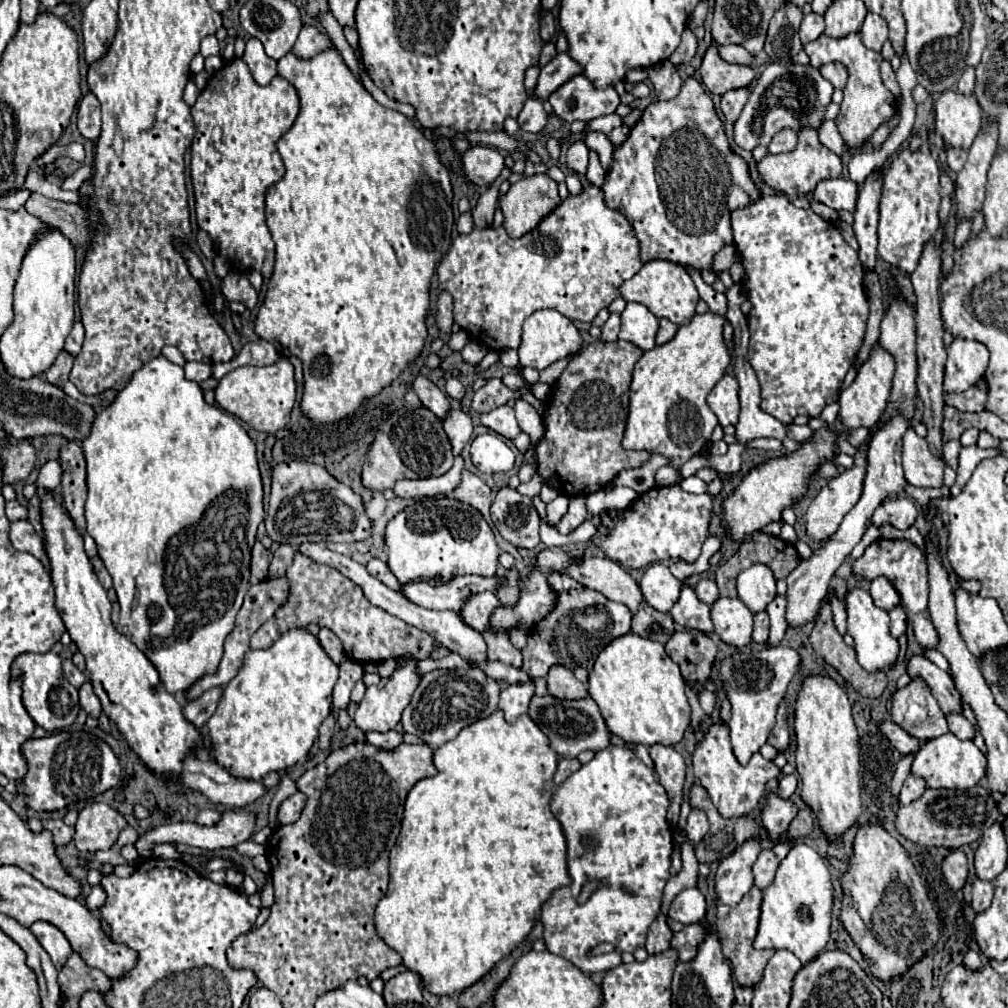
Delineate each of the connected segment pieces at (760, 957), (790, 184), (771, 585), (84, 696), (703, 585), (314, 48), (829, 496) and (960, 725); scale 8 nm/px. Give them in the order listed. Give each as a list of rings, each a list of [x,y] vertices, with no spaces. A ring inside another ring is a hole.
[[[752,887],[740,901],[738,905],[722,905],[718,903],[718,915],[716,915],[716,929],[720,933],[722,939],[722,947],[724,947],[724,957],[732,963],[732,971],[734,971],[734,979],[738,981],[738,985],[742,987],[754,987],[764,973],[764,967],[768,963],[768,959],[776,953],[774,949],[764,949],[764,951],[756,951],[752,947],[756,931],[758,931],[758,919],[760,919],[760,905],[762,905],[762,891],[758,887]]]
[[[806,127],[800,129],[798,145],[792,151],[782,155],[766,155],[758,163],[758,171],[774,191],[780,191],[784,195],[808,195],[814,191],[814,185],[818,185],[818,181],[840,177],[842,161],[836,153],[832,153],[818,141],[818,133],[814,129]]]
[[[752,565],[738,575],[738,597],[752,611],[764,611],[776,597],[776,579],[766,565]]]
[[[86,681],[78,691],[80,691],[80,705],[82,705],[82,709],[84,709],[88,715],[98,717],[100,711],[102,711],[102,707],[100,707],[100,699],[96,697],[90,681]]]
[[[708,577],[700,579],[700,581],[696,583],[694,591],[696,591],[698,599],[704,601],[704,603],[708,603],[708,605],[712,605],[712,603],[718,599],[718,585],[716,585],[714,579],[708,579]]]
[[[304,25],[302,31],[300,31],[300,35],[298,35],[298,41],[294,43],[292,53],[296,57],[310,59],[310,57],[316,57],[318,53],[322,53],[326,49],[332,49],[332,47],[334,45],[332,45],[330,37],[324,31],[316,29],[314,25]]]
[[[868,443],[858,449],[858,455],[854,457],[856,465],[852,469],[846,469],[840,477],[830,479],[820,489],[820,493],[814,497],[814,501],[810,503],[810,507],[806,511],[806,535],[812,541],[826,541],[826,537],[832,537],[838,531],[844,515],[858,503],[858,499],[862,495],[862,481],[866,475],[866,453],[868,453]]]
[[[958,713],[948,715],[948,727],[958,739],[974,739],[976,735],[974,725],[964,715],[958,715]]]

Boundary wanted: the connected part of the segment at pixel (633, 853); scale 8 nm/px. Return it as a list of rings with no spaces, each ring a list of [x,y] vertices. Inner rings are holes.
[[[608,745],[598,751],[592,761],[582,765],[576,773],[572,773],[560,787],[556,787],[554,797],[550,801],[552,815],[560,821],[566,845],[568,845],[568,873],[572,883],[568,887],[560,887],[552,893],[552,897],[544,903],[543,940],[554,955],[560,955],[574,963],[580,971],[592,975],[608,971],[622,963],[620,955],[624,951],[634,953],[644,947],[646,933],[652,921],[660,913],[660,901],[666,881],[670,879],[670,853],[674,847],[674,833],[668,825],[668,797],[662,785],[656,781],[652,769],[648,769],[634,751],[622,749],[616,745]],[[586,881],[602,883],[586,903],[578,903],[578,895]],[[612,943],[614,951],[598,957],[588,957],[586,951],[600,945]]]

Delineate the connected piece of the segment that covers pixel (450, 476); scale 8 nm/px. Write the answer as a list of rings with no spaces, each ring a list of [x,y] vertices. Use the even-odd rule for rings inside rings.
[[[456,457],[452,469],[440,477],[428,477],[428,479],[418,479],[418,481],[410,481],[410,479],[402,479],[396,483],[394,493],[398,497],[412,497],[412,499],[420,499],[420,497],[434,497],[434,495],[448,495],[452,493],[458,485],[460,485],[460,471],[464,468],[463,457]]]

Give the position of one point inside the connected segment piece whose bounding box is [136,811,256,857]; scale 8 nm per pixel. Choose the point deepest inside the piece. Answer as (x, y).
(234, 827)

